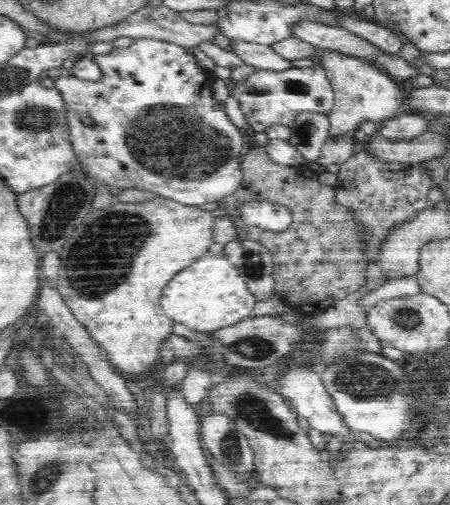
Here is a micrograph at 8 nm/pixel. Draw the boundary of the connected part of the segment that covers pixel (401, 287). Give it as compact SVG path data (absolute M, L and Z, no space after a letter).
M407 275L393 280L388 280L375 290L368 291L357 304L363 307L371 307L371 304L377 304L380 300L391 299L395 297L413 296L415 292L420 292L420 284L416 275Z

